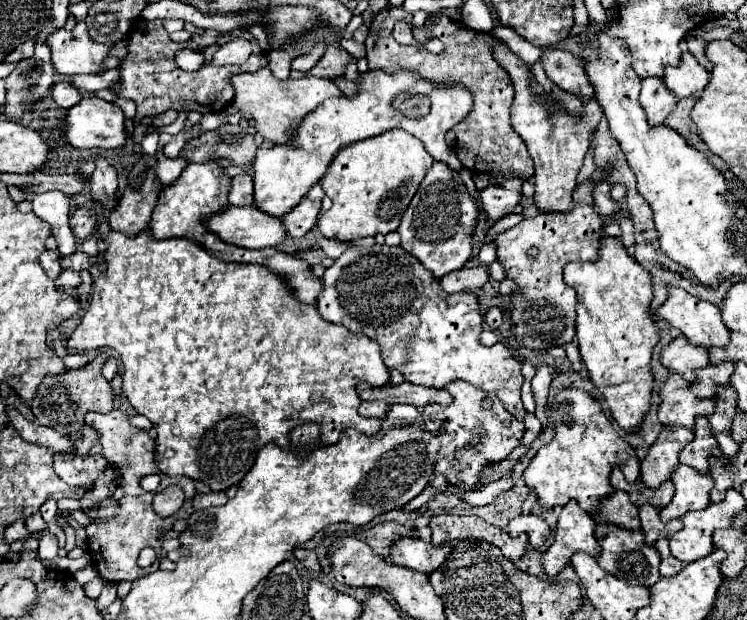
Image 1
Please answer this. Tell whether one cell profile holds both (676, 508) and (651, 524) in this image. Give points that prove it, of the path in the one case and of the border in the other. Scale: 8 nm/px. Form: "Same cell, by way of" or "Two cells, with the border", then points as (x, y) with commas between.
Two cells, with the border (659, 510), (660, 519), (662, 519), (662, 521), (670, 522), (672, 519), (681, 518)

